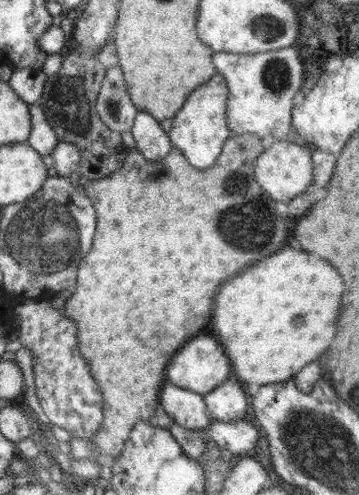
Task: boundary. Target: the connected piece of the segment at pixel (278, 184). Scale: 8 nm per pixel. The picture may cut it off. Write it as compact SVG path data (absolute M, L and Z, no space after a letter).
M283 140L276 141L258 155L254 167L254 177L260 188L272 200L290 202L294 196L302 194L310 186L310 182L312 182L312 166L313 161L308 149Z

